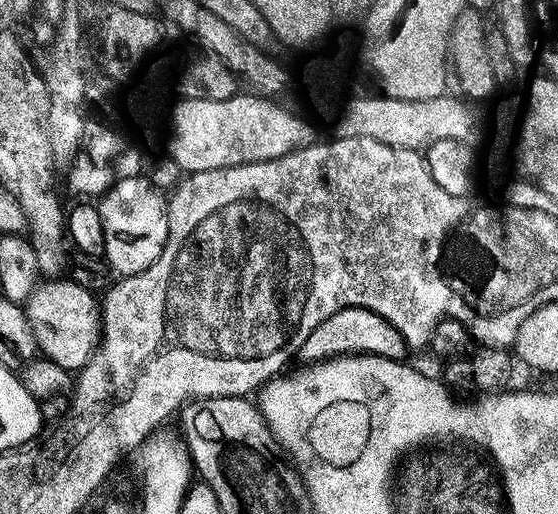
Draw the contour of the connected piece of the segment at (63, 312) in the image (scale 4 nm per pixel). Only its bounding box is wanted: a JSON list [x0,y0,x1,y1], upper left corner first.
[25,278,101,370]

